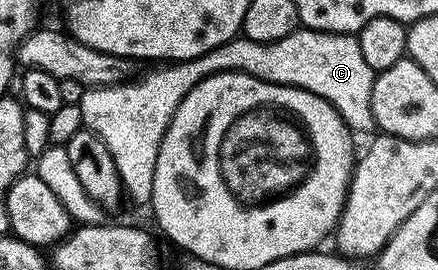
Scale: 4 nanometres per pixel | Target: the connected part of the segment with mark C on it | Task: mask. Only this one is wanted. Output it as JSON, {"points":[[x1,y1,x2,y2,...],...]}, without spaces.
{"points":[[297,29,273,43,250,41,237,37,230,44,231,66,258,77,267,83,283,87,301,87,325,99,344,119,349,131,371,136,377,130,370,97,377,72,366,65,362,45,356,35,335,35,325,31]]}

